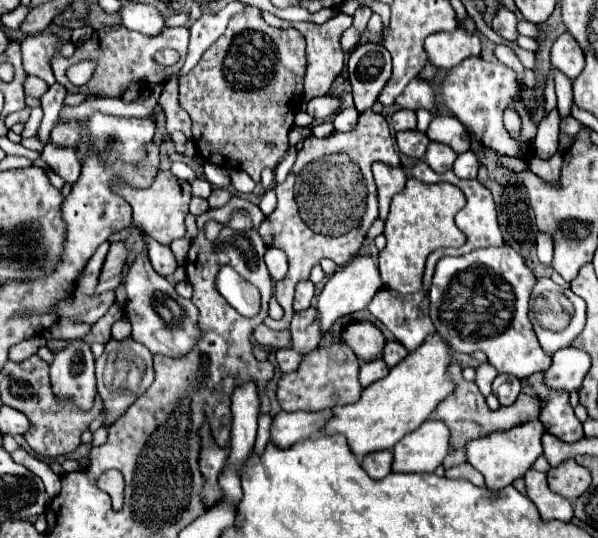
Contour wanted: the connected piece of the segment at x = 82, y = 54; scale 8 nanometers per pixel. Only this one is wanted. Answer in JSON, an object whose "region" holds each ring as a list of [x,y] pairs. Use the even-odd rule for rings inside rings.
{"region":[[[103,25],[103,27],[95,29],[93,35],[85,43],[75,47],[75,53],[71,57],[53,55],[51,67],[53,67],[57,83],[63,85],[67,89],[67,93],[93,93],[97,97],[123,97],[123,93],[133,83],[141,83],[143,87],[147,87],[147,85],[155,85],[155,83],[163,83],[171,75],[179,73],[183,63],[185,63],[187,41],[189,41],[189,31],[185,27],[169,27],[157,37],[147,37],[147,35],[141,35],[141,33],[125,29],[123,25],[119,25],[119,27],[113,27],[113,25],[105,27]],[[167,47],[175,49],[181,55],[181,59],[173,67],[161,67],[161,65],[157,65],[153,61],[155,51],[167,49]],[[83,59],[95,59],[97,61],[97,69],[95,69],[95,73],[93,73],[93,77],[89,79],[87,85],[75,87],[75,85],[69,83],[65,71],[67,71],[67,67],[71,67],[71,65],[75,65],[77,61],[83,61]]]}

